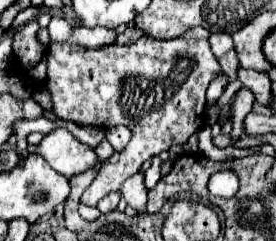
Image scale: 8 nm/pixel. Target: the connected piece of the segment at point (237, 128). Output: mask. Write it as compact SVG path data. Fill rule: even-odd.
M246 89L246 91L238 91L238 97L236 97L234 105L230 105L232 107L233 122L230 134L234 139L244 135L244 119L252 111L252 103L254 103L254 95Z

